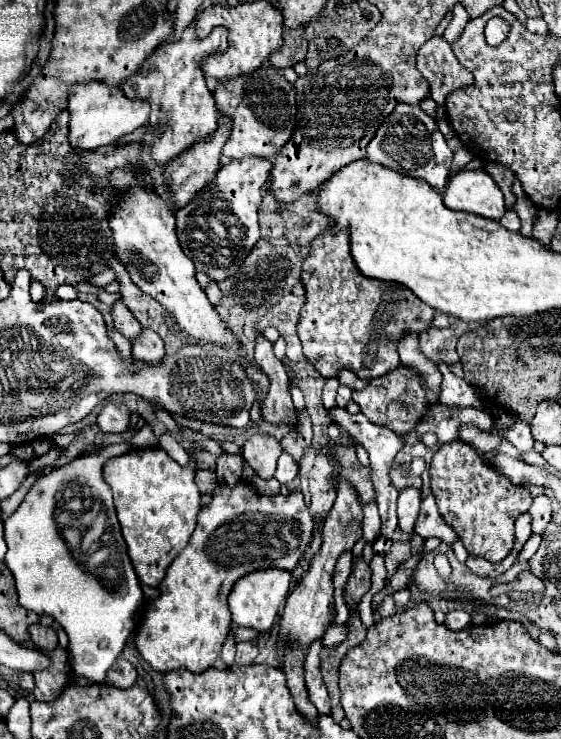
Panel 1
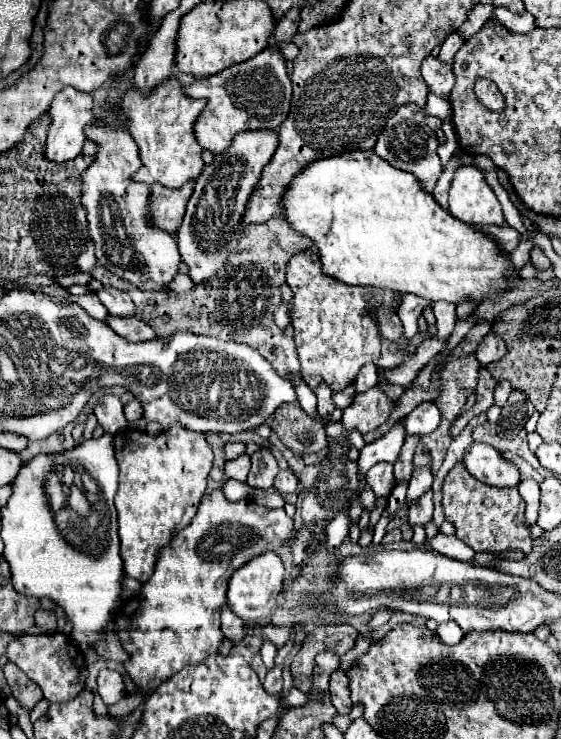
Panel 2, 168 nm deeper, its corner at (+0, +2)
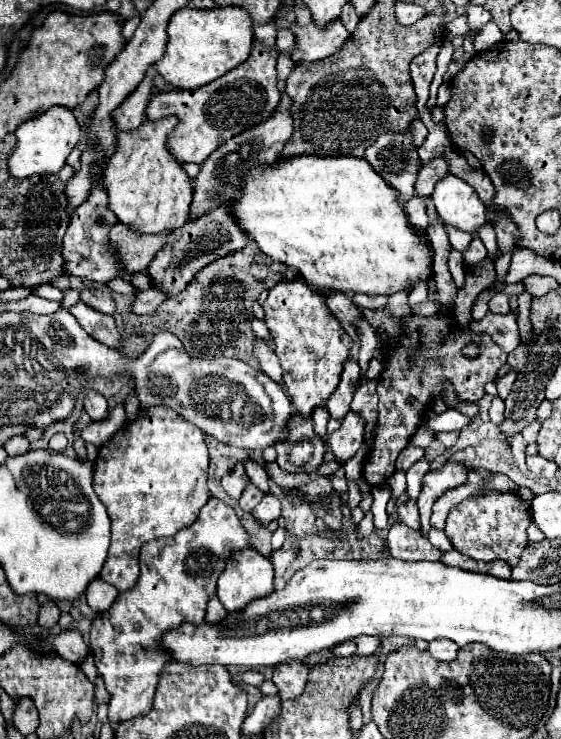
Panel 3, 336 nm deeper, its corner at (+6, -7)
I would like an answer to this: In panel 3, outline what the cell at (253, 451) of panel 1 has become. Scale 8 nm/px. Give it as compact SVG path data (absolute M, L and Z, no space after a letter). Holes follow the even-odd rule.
M251 483L251 485L243 491L243 495L241 495L241 499L239 499L239 507L241 507L243 511L251 511L251 509L261 501L261 497L263 497L263 493Z

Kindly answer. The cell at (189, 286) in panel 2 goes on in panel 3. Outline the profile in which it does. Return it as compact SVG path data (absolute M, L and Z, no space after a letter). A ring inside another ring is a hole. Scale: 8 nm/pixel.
M117 277L108 283L108 286L115 292L135 296L140 293L134 286L121 277Z

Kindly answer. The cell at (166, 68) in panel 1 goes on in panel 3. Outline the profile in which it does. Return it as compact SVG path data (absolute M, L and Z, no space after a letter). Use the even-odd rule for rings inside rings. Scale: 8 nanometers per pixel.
M175 117L157 119L157 121L145 121L135 129L135 133L119 133L117 135L117 147L115 153L107 161L107 169L103 173L103 187L109 197L109 209L115 213L117 221L131 227L135 233L141 235L161 235L163 231L173 231L183 227L189 221L189 205L193 197L193 185L187 173L181 169L181 165L171 157L171 153L165 147L167 133L177 125Z

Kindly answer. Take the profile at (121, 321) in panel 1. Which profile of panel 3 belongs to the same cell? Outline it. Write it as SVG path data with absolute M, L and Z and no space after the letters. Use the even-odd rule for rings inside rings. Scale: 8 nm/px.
M83 289L81 291L81 301L87 303L89 307L97 309L97 311L103 311L103 313L115 313L115 301L113 297L107 293L107 291L101 291L101 289Z

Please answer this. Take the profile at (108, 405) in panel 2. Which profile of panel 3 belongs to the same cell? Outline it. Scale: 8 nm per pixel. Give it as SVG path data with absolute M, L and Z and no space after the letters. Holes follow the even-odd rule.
M87 391L83 403L85 403L85 411L89 413L89 417L91 417L93 421L105 419L107 413L109 413L107 399L105 399L101 393L97 393L97 391Z

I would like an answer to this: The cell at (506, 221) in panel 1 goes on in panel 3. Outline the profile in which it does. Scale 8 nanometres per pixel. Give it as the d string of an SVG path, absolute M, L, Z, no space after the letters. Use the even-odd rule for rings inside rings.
M443 221L443 227L445 227L445 231L447 231L447 237L449 237L451 247L455 247L455 249L459 249L459 251L465 251L465 249L469 247L469 243L471 243L471 235L469 235L469 233L463 233L463 231L455 229L453 225L449 225L449 223L445 223L445 221Z

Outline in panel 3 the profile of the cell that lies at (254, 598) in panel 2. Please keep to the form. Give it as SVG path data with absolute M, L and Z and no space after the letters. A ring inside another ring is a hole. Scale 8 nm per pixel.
M253 547L235 551L217 579L217 595L231 613L273 589L273 565Z

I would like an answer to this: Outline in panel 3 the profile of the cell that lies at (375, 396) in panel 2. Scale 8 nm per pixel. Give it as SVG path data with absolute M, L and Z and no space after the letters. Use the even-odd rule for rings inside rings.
M351 411L341 421L341 427L337 431L333 431L331 435L327 435L325 441L331 447L331 451L335 453L339 463L345 463L349 457L353 457L357 453L357 449L363 443L363 429L365 429L363 419Z

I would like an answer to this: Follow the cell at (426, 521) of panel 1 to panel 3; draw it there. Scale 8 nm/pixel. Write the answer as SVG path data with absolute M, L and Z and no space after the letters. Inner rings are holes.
M405 501L405 503L401 503L399 507L397 507L397 519L401 521L401 523L405 523L407 527L411 527L411 529L419 529L421 525L419 525L419 509L417 509L417 505L415 505L415 501Z

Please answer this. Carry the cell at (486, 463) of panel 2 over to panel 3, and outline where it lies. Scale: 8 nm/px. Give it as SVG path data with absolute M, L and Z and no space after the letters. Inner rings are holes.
M445 463L443 467L429 471L423 477L423 489L419 493L417 505L419 505L419 513L421 513L421 533L427 535L431 529L431 507L433 503L447 493L449 489L455 489L459 485L465 483L467 477L467 469L461 463Z

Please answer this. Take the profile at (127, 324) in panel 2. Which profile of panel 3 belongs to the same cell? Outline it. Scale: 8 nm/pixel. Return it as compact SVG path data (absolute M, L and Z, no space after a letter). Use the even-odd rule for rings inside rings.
M75 303L71 309L71 315L77 319L77 323L85 329L85 333L89 337L93 337L95 341L101 341L103 345L107 347L119 347L121 341L119 341L119 333L115 329L115 319L113 315L105 315L105 313L99 313L95 309L91 309L89 305L85 303Z

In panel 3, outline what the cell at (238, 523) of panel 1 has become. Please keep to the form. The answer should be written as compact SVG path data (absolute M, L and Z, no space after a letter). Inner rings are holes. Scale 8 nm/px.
M209 499L195 525L181 529L175 537L143 543L135 589L121 591L115 603L91 621L93 659L111 695L109 721L121 723L151 711L159 673L169 663L167 653L157 647L157 639L181 621L203 623L207 601L215 593L217 577L231 557L231 549L247 545L249 535L235 511L219 499Z

